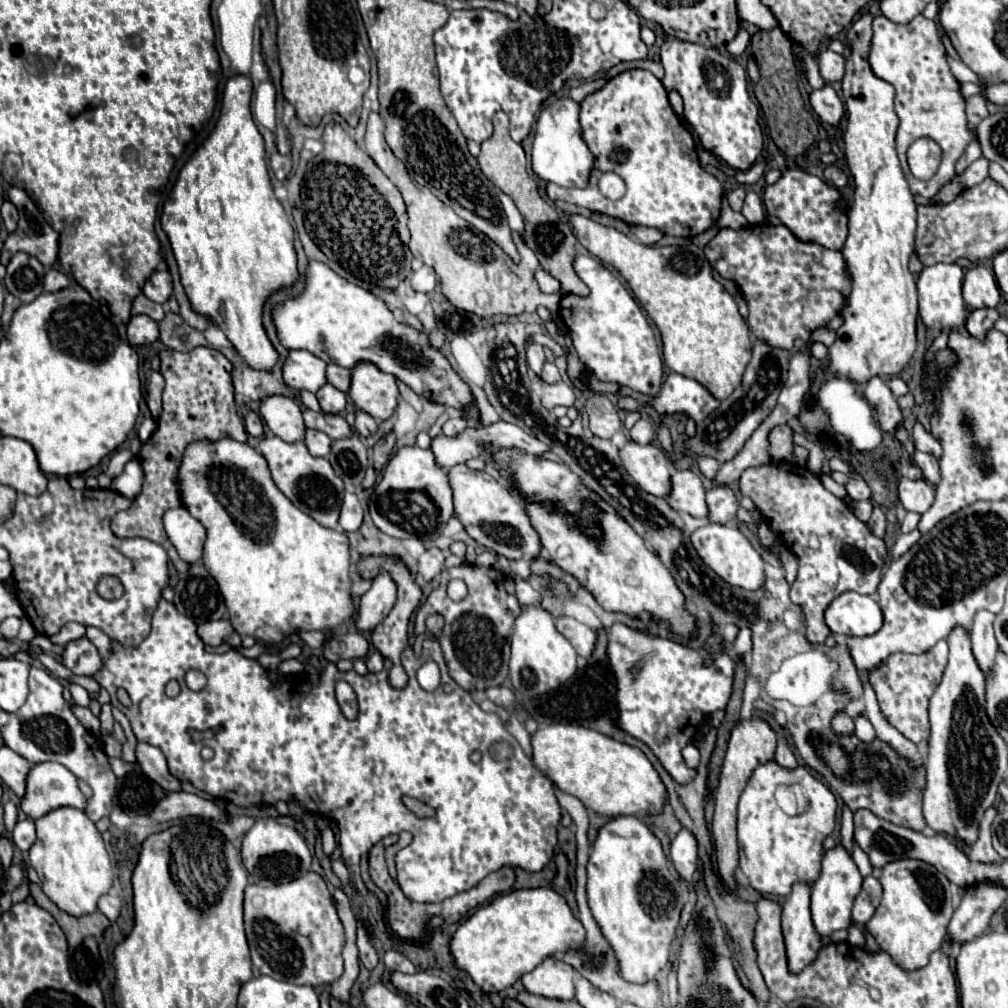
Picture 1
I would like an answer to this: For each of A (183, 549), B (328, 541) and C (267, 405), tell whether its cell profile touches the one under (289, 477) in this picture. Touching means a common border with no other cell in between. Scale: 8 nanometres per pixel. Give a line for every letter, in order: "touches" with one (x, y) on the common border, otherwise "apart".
A: apart
B: touches (288, 497)
C: touches (285, 440)

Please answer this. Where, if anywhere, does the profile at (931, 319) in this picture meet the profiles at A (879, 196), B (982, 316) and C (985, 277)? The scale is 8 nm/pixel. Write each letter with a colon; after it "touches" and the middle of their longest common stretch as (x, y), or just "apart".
A: touches (917, 299)
B: touches (965, 320)
C: touches (961, 292)

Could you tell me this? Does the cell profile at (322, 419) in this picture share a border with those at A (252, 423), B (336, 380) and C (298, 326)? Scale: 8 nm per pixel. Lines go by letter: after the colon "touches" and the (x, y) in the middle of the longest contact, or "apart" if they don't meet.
A: apart
B: apart
C: apart

